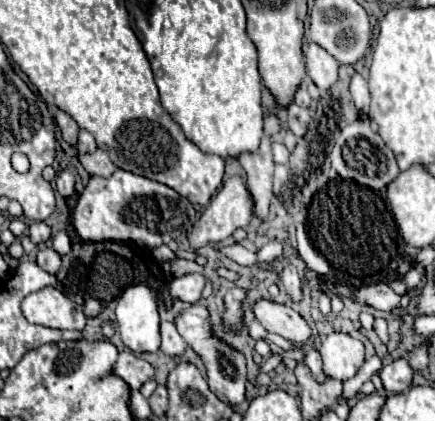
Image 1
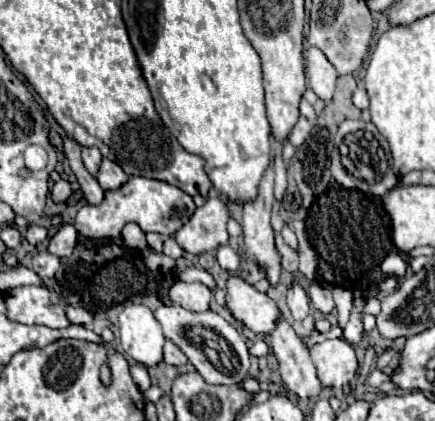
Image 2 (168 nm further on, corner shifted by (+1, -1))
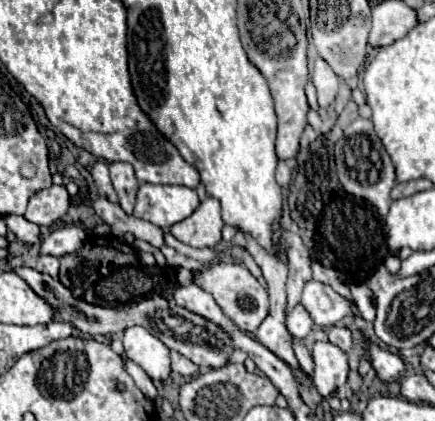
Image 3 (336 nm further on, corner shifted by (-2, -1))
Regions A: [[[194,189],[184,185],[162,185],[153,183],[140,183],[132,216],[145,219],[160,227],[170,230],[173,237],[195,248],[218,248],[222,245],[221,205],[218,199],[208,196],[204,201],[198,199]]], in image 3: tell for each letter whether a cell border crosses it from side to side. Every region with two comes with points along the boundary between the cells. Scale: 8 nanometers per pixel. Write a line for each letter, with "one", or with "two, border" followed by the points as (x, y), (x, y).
A: two, border (200, 201), (188, 216), (175, 222), (170, 229)

